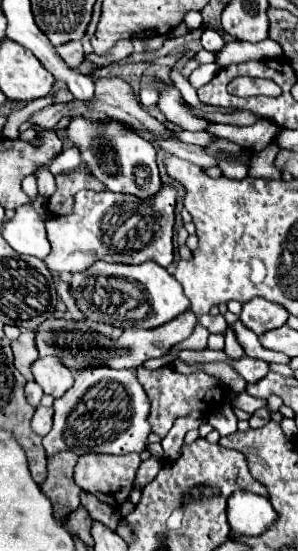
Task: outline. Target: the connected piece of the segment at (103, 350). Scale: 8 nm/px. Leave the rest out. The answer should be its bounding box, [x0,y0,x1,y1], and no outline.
[36,309,198,369]

